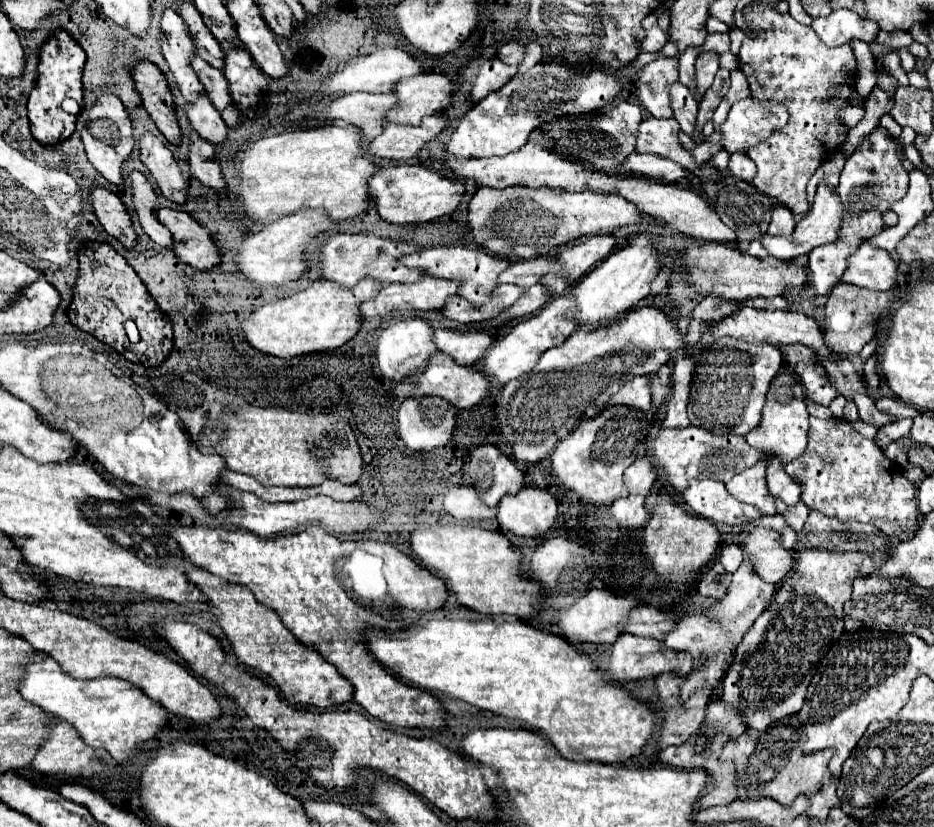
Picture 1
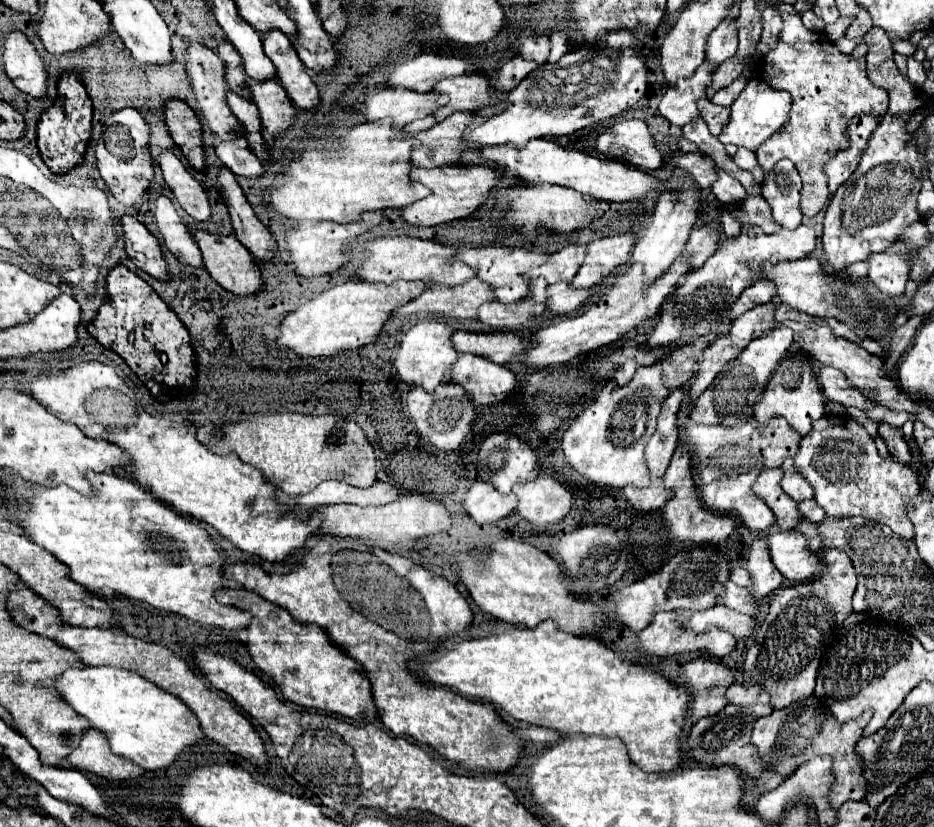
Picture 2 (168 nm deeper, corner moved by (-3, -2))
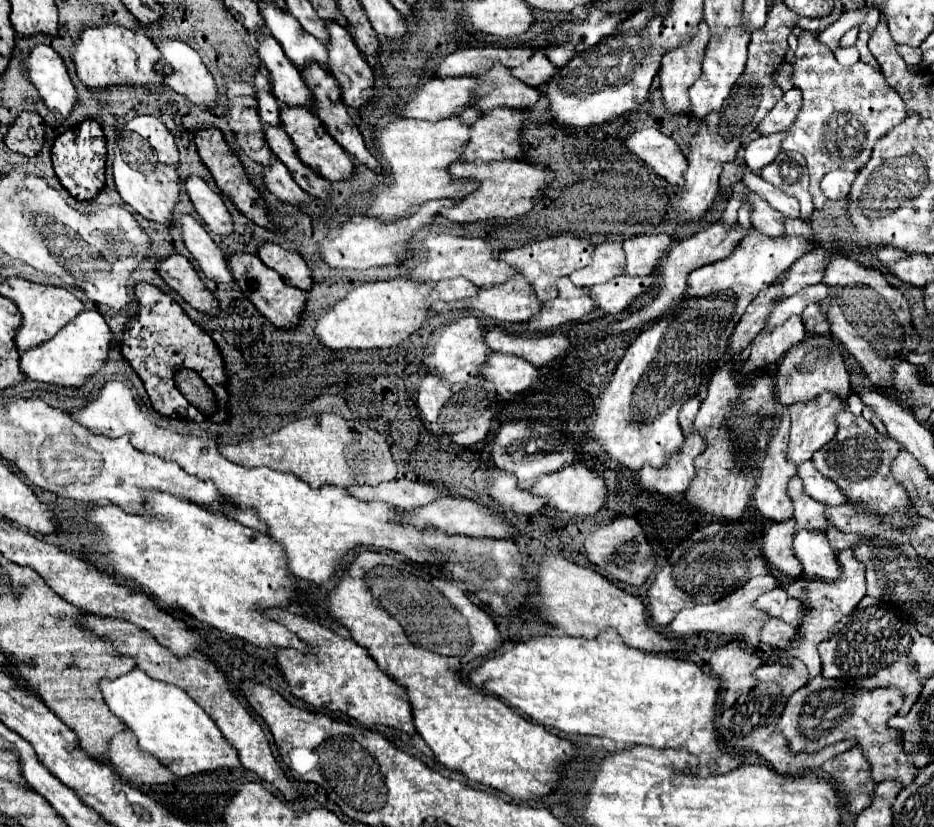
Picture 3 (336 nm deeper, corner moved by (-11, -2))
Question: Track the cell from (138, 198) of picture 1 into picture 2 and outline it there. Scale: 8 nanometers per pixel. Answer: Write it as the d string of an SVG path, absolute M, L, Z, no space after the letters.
M160 194L156 198L156 210L154 210L156 226L164 238L166 248L184 264L190 266L202 266L202 254L196 244L196 240L190 236L188 226L180 220L176 214L170 198Z

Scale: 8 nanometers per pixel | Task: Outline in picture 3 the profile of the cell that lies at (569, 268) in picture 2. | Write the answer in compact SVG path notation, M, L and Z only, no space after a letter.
M604 242L596 246L594 260L590 266L576 270L572 276L568 276L576 286L594 286L604 284L612 280L614 276L620 276L620 268L624 268L624 250L622 242Z

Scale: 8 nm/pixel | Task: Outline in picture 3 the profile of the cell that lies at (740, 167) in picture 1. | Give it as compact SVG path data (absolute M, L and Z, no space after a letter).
M776 132L776 136L760 136L744 150L744 160L750 170L762 170L766 164L770 164L778 152L780 144L784 140L784 132Z

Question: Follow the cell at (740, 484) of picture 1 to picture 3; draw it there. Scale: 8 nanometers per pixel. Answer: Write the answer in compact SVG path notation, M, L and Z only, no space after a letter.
M794 476L788 482L788 494L794 502L794 520L796 520L796 530L828 530L832 524L828 524L828 518L824 516L824 504L812 500L804 488L802 480Z

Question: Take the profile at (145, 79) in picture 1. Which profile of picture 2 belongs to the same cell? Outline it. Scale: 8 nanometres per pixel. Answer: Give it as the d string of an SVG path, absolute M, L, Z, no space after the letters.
M172 98L164 106L164 120L166 120L168 134L180 146L190 166L196 170L204 170L202 128L192 108L186 102Z

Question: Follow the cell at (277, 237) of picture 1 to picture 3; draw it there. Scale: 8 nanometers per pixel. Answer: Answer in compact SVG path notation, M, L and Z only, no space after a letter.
M430 200L430 202L422 204L416 214L412 214L408 218L398 218L392 222L384 222L384 220L368 218L368 216L362 216L362 220L356 220L356 222L348 220L346 224L342 224L340 234L330 234L322 242L322 246L320 246L322 258L328 266L342 268L342 270L366 270L372 266L396 264L404 258L412 256L408 252L406 244L420 228L424 228L426 224L432 224L438 216L438 210L444 206L452 206L452 202L450 200Z

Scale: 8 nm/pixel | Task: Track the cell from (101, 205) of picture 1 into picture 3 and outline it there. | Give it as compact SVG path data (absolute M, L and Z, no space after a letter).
M170 256L162 260L158 272L170 284L170 288L174 288L192 308L208 316L218 314L220 304L214 300L214 294L204 286L198 272L184 256Z

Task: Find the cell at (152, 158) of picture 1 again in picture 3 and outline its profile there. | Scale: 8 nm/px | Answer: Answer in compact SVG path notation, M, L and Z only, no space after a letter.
M192 176L186 182L188 196L196 208L196 212L202 216L206 226L218 234L218 236L228 236L234 232L234 222L230 212L224 206L224 200L218 192L214 192L202 178Z

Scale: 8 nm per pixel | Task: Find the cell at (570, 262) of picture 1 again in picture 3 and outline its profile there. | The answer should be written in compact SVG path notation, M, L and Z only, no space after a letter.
M644 234L624 240L626 268L624 274L646 276L658 268L660 258L666 254L674 236L670 234Z

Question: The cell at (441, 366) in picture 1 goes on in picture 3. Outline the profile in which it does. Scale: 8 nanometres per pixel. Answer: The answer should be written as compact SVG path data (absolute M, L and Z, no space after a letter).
M492 352L480 368L480 376L496 384L502 399L511 400L528 390L536 378L540 378L540 370L524 362L520 356Z

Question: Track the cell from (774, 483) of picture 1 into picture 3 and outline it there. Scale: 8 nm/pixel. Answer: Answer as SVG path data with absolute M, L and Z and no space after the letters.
M802 462L798 466L798 476L804 482L804 490L806 494L810 494L814 500L822 502L822 504L846 504L846 496L844 492L840 492L840 488L836 488L836 484L832 484L832 480L828 480L826 476L820 476L820 472L814 468L812 462Z

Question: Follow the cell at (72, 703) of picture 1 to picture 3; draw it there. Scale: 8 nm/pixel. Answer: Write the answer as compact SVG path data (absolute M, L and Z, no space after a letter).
M134 668L116 680L102 680L100 690L108 708L138 736L140 750L154 754L176 776L192 776L220 768L240 768L238 752L214 720L178 686L150 678Z

